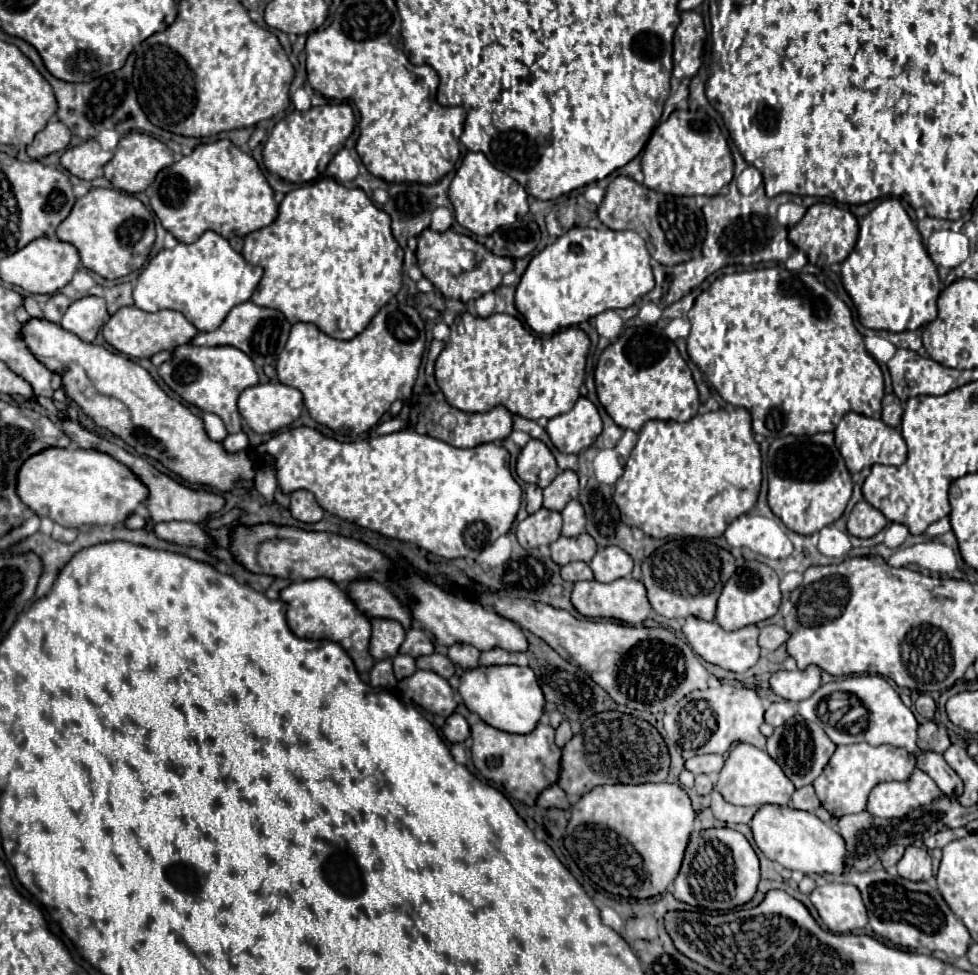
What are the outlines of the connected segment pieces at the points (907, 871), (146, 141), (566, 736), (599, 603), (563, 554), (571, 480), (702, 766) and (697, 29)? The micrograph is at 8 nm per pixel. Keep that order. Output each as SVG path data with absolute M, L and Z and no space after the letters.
M908 846L904 856L898 862L898 874L906 880L930 880L932 878L932 860L926 848Z
M132 132L132 134L120 138L112 160L104 166L104 178L110 180L114 188L136 194L136 192L144 192L154 182L156 174L162 168L170 166L172 162L174 162L172 150L166 144L162 144L154 136L148 136L148 134L142 134L142 132Z
M562 720L562 724L556 728L556 744L562 748L570 738L572 738L570 722L568 722L568 720Z
M628 576L608 582L608 584L602 584L596 580L580 580L572 588L572 604L586 618L612 618L626 624L642 624L650 616L650 610L652 610L646 598L644 584Z
M582 532L580 536L568 538L568 536L560 536L556 542L550 544L552 550L552 560L560 566L572 562L572 560L582 560L582 562L590 562L594 552L598 550L594 538L586 532Z
M574 470L560 472L550 486L544 488L544 508L564 510L564 506L578 496L578 476Z
M698 754L684 762L684 768L692 774L716 774L724 766L724 758L718 754Z
M682 12L682 22L674 34L674 76L678 80L696 76L702 66L702 46L704 46L706 30L702 16L696 12Z

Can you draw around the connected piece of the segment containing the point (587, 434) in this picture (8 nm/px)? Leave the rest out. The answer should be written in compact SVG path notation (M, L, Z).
M580 396L576 406L556 418L546 426L552 444L564 454L578 454L594 444L602 432L602 420L596 406Z

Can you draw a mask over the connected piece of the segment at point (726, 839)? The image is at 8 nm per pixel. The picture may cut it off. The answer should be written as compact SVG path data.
M708 828L690 834L680 872L674 878L670 892L678 900L700 910L726 912L748 902L756 894L758 880L760 864L748 840L732 828Z

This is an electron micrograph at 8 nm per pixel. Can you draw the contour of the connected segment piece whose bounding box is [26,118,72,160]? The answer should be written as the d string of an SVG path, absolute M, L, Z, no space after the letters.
M52 118L44 130L40 130L36 136L34 136L34 142L26 148L28 150L28 156L38 160L38 158L44 158L52 152L60 152L60 150L66 150L68 144L70 144L70 130L66 128L66 124L62 124L60 120Z

